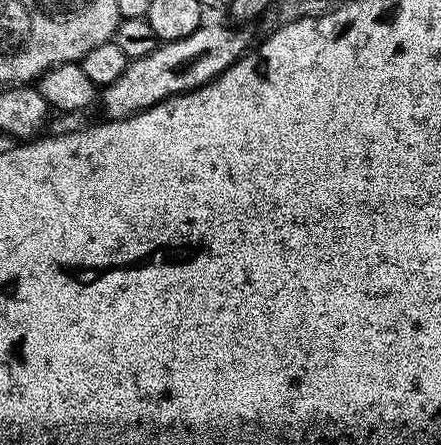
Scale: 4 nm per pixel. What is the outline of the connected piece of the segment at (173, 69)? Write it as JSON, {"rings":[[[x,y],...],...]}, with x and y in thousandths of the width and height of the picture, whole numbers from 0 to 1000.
{"rings":[[[460,52],[435,79],[417,79],[417,88],[390,88],[361,97],[349,112],[338,115],[336,124],[317,124],[288,135],[281,169],[263,178],[256,187],[229,193],[227,238],[243,272],[279,272],[354,231],[363,231],[383,218],[397,218],[410,209],[431,209],[438,200],[451,200],[488,182],[492,173],[517,151],[526,151],[540,139],[542,128],[560,117],[578,99],[574,63],[567,61],[524,61],[512,56],[476,56]]]}

